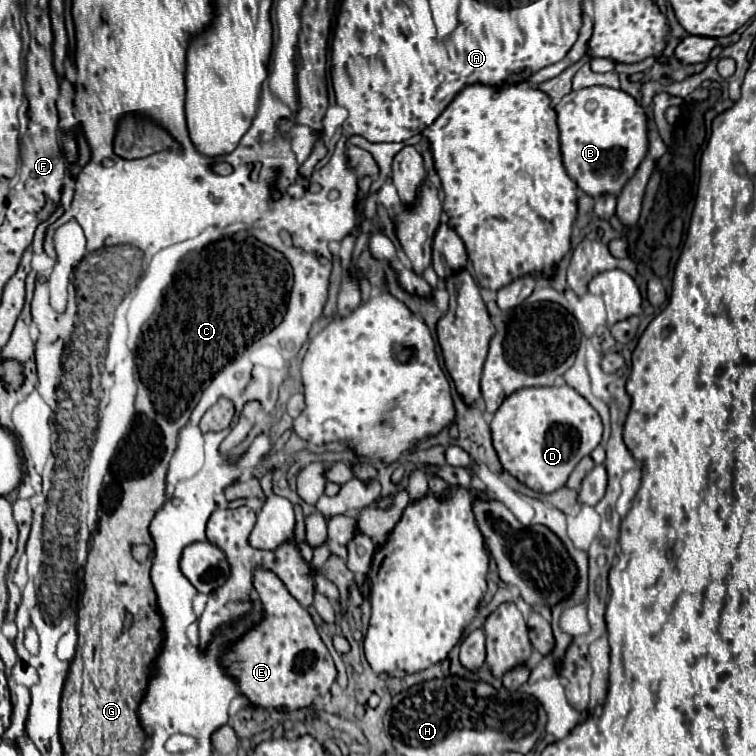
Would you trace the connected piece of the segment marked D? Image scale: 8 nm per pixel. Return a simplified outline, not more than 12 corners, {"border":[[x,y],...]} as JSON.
{"border":[[570,385],[514,391],[490,429],[504,471],[564,487],[602,439]]}

